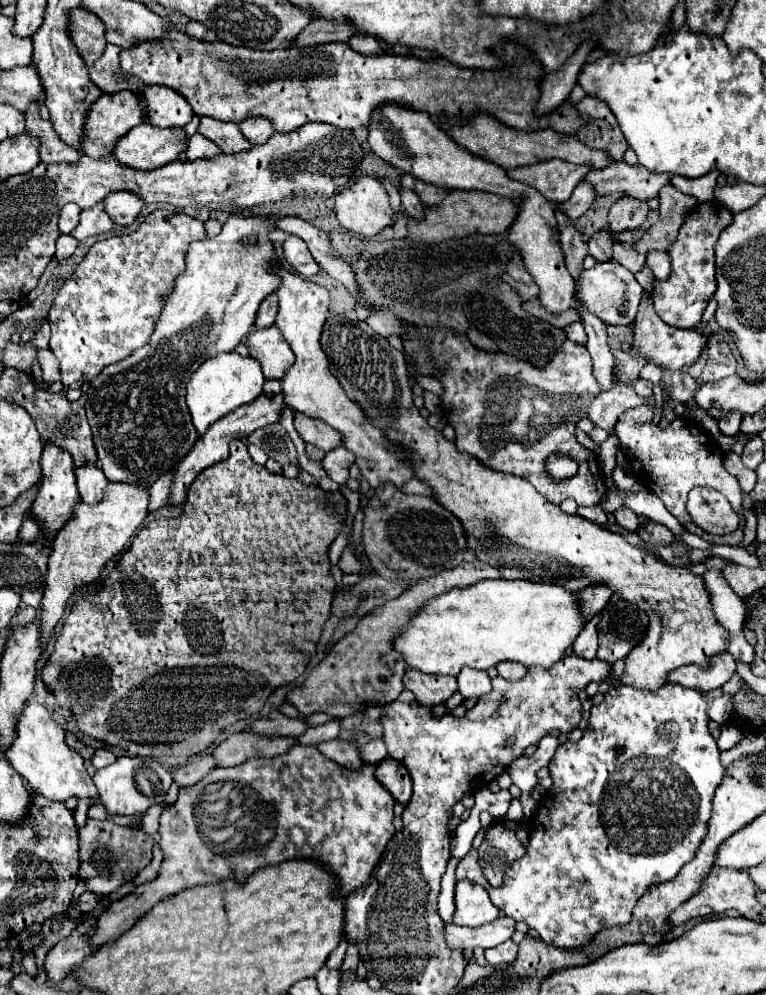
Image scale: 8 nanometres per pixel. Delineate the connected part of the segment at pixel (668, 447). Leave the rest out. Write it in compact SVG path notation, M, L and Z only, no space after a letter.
M639 405L635 409L625 411L617 425L615 425L615 435L619 437L619 447L625 449L625 457L633 467L633 475L637 477L637 481L653 491L669 509L671 515L675 515L679 519L679 523L699 535L701 539L705 539L707 543L727 543L727 545L737 545L743 537L743 523L739 525L737 531L733 531L731 535L725 537L715 537L715 535L707 535L705 531L701 531L687 515L685 503L687 503L687 493L689 489L697 487L697 485L705 485L709 483L709 487L717 489L721 495L725 495L733 509L741 515L741 503L743 503L743 495L741 495L741 487L739 481L725 471L723 467L723 451L719 449L719 445L709 437L703 435L703 429L699 429L697 425L693 425L693 435L689 431L689 425L685 423L687 419L673 419L665 429L661 429L659 425L653 423L653 409L647 405Z

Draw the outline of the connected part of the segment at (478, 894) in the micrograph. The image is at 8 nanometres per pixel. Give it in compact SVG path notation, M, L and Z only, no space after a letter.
M459 881L455 889L455 917L457 925L465 927L481 927L499 917L499 909L491 903L489 893L471 881Z

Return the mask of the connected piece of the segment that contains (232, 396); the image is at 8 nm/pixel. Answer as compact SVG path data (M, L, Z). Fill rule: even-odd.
M217 353L201 363L201 367L191 375L187 383L187 407L193 417L193 425L199 435L207 431L209 425L235 411L241 405L255 401L263 393L265 377L261 365L253 357L241 357L239 353Z

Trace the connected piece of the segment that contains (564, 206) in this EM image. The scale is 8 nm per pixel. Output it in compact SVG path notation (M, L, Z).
M579 183L571 195L569 201L561 203L561 205L555 205L559 211L563 211L571 221L577 221L593 203L595 199L595 193L591 191L591 187L587 187L587 183Z

